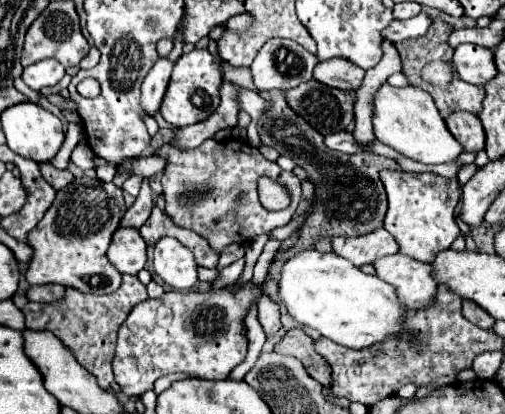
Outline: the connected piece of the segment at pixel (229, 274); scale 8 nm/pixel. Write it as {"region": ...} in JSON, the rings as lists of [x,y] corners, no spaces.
{"region":[[[239,258],[239,260],[235,260],[231,266],[223,268],[223,270],[221,270],[221,276],[219,276],[219,280],[213,284],[213,288],[223,288],[225,284],[235,282],[235,280],[241,276],[243,268],[245,268],[245,258]]]}

